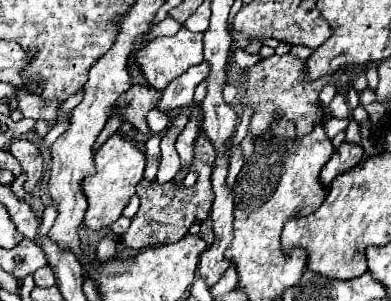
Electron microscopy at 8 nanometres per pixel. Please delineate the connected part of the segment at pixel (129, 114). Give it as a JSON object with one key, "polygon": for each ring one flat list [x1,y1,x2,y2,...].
{"polygon":[[131,86,127,94,121,96,121,100,117,100,115,106,125,106,121,110,123,120,131,122,133,126,137,126,140,133,150,136,152,132,148,128,146,121,147,112,155,108,157,100,161,100,161,92,149,86]]}

